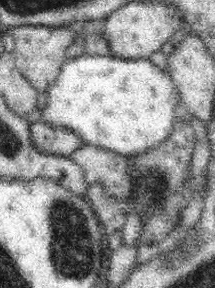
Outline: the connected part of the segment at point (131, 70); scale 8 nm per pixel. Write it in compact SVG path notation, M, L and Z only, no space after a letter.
M81 56L63 63L47 95L46 110L41 120L65 127L79 135L85 144L124 157L143 154L157 148L173 134L175 109L180 103L179 93L169 73L146 58L125 59L117 56Z

